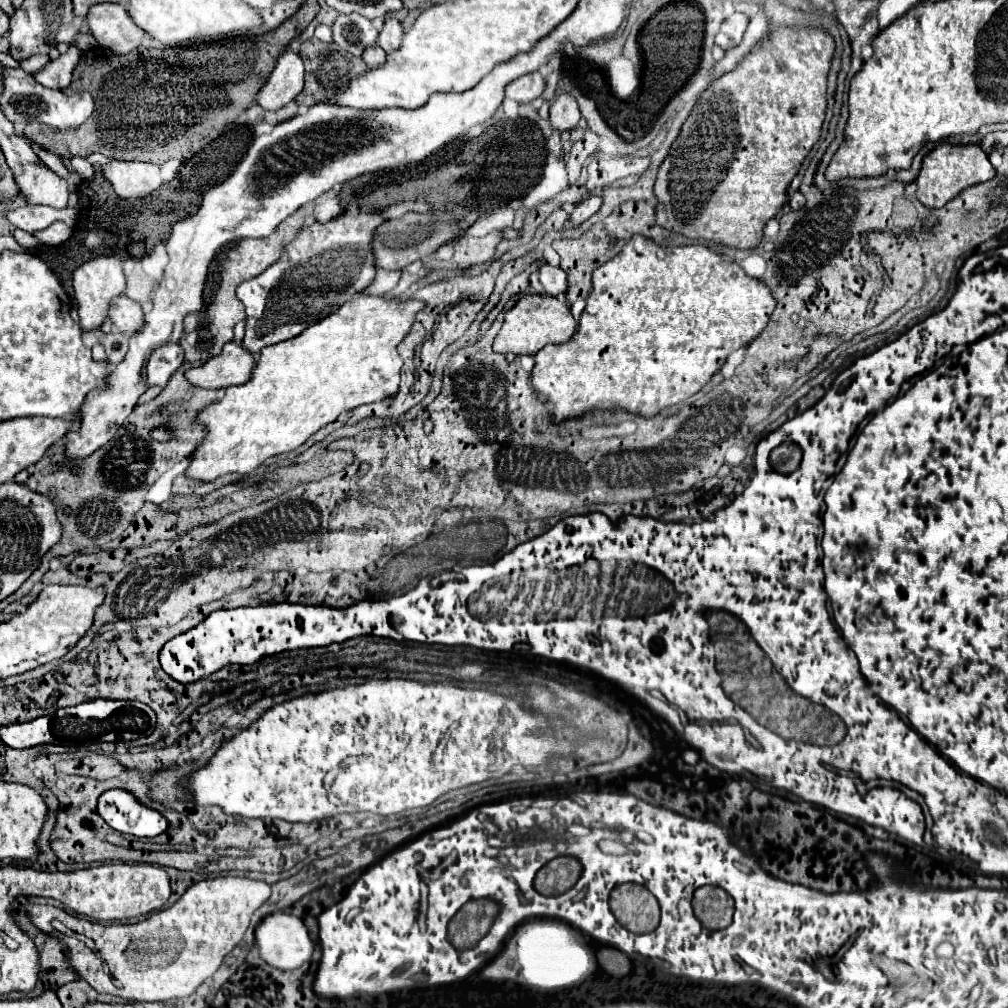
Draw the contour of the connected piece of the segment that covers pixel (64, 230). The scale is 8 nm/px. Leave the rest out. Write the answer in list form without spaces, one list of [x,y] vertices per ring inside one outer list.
[[[56,222],[44,230],[34,232],[32,236],[38,240],[38,244],[58,246],[58,244],[68,241],[72,234],[72,228],[68,227],[64,222]]]

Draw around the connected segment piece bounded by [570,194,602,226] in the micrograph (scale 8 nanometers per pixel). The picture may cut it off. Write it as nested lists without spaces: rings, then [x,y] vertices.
[[[596,194],[586,196],[584,200],[580,200],[580,202],[574,206],[574,212],[572,212],[572,216],[570,216],[570,222],[572,222],[574,226],[582,224],[582,222],[588,220],[592,214],[596,214],[600,206],[602,206],[602,198],[600,198],[600,196],[596,196]]]

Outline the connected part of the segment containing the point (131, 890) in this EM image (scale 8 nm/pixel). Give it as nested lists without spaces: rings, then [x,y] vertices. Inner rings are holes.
[[[102,864],[72,872],[38,872],[38,896],[60,900],[70,910],[98,922],[128,920],[162,908],[170,898],[170,878],[152,864]]]

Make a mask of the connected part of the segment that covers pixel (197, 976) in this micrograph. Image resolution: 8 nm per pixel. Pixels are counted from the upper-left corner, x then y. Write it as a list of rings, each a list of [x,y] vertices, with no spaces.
[[[224,876],[192,884],[174,906],[132,926],[92,924],[44,904],[28,904],[26,916],[44,934],[52,934],[50,920],[58,918],[92,940],[86,944],[76,938],[60,938],[66,946],[68,966],[96,992],[114,994],[128,1002],[168,1002],[190,996],[218,970],[224,956],[244,938],[252,914],[270,898],[270,892],[270,884],[262,880]]]

